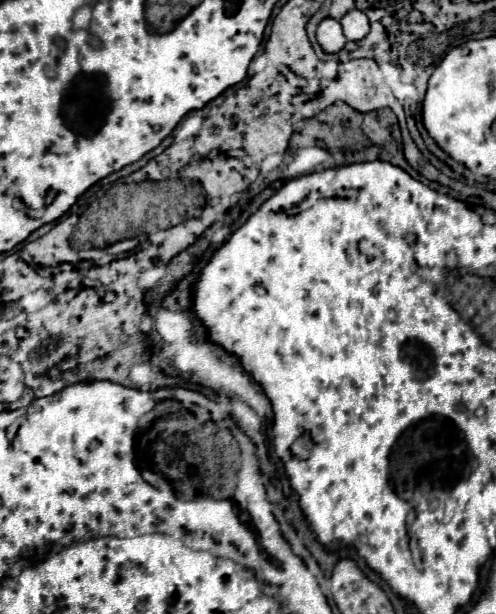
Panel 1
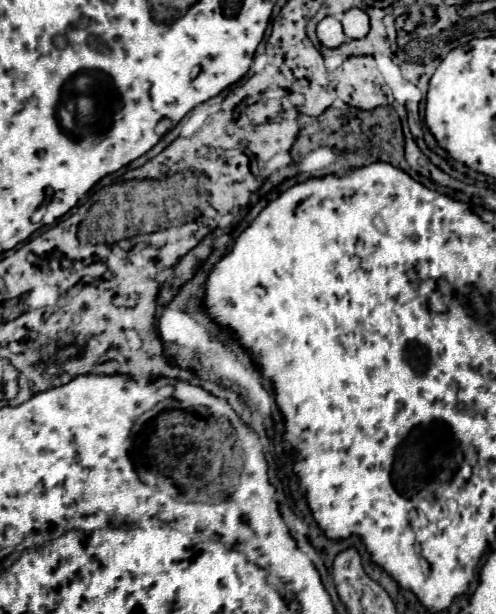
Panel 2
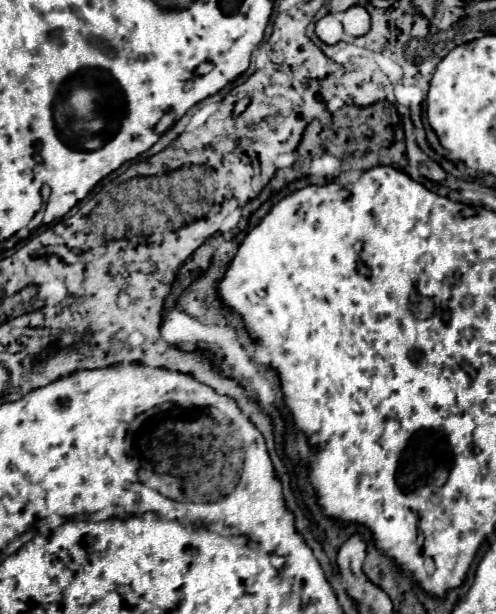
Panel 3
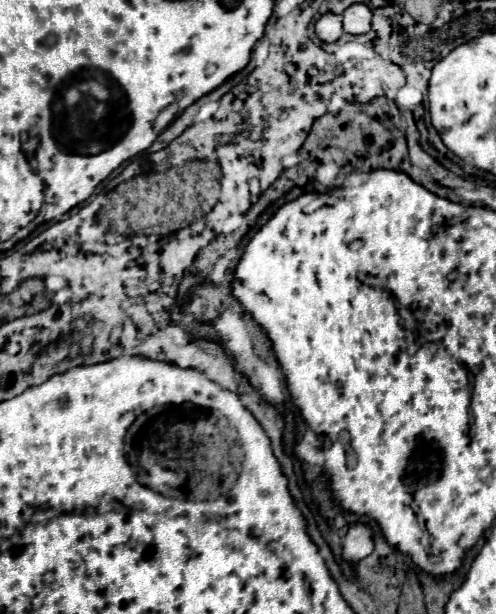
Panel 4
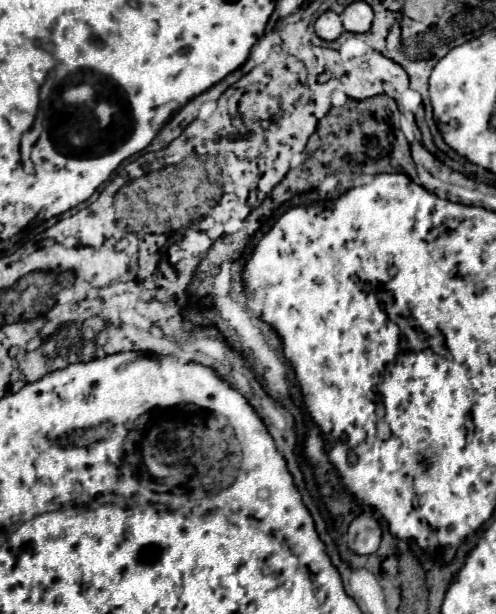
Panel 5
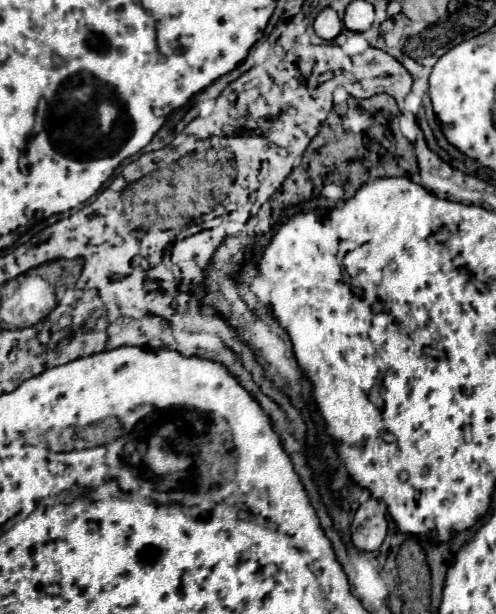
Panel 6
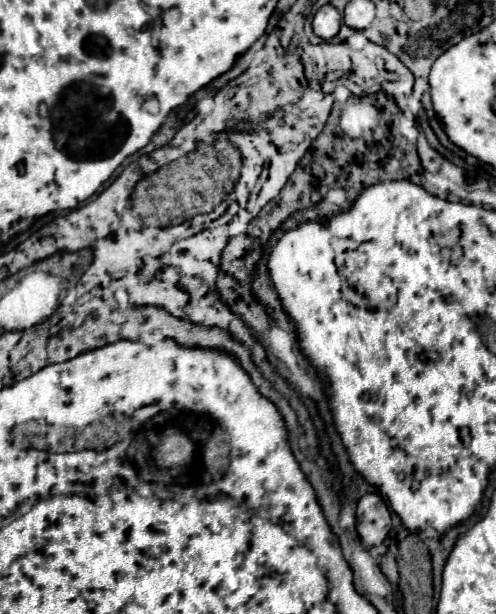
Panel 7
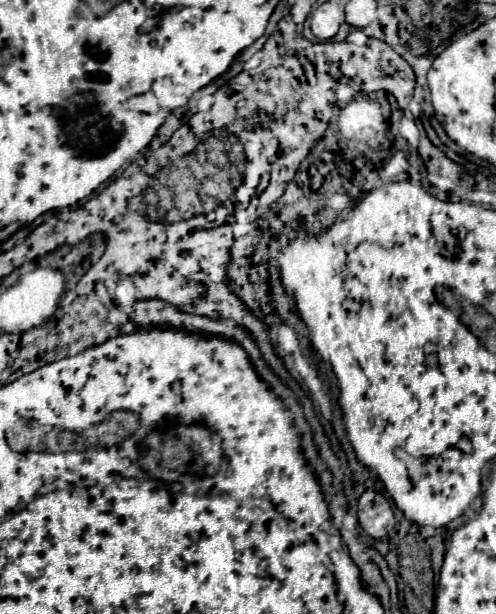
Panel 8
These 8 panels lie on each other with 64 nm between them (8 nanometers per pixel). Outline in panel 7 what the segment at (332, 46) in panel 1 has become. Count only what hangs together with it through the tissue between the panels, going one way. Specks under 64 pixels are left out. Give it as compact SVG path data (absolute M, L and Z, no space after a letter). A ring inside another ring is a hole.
M332 4L322 6L322 8L316 12L314 20L312 20L314 34L320 36L322 40L334 38L334 36L338 34L340 26L342 26L342 16L340 16L340 12L338 12Z

